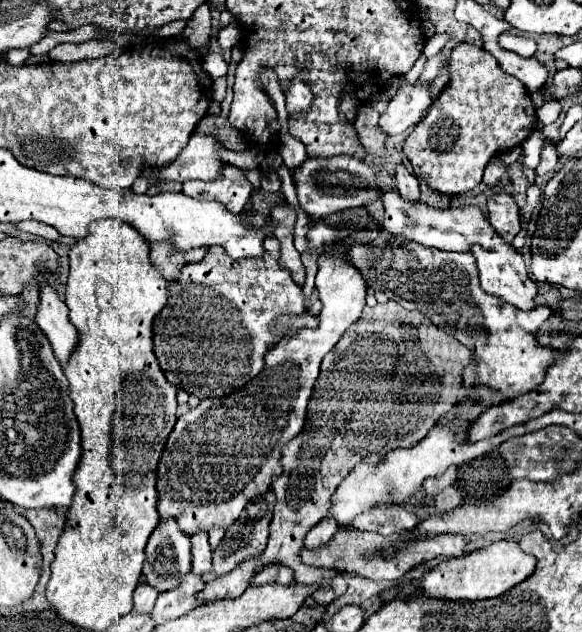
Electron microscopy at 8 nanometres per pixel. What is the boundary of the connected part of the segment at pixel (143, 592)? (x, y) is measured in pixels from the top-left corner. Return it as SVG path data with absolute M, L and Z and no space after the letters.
M139 583L139 587L133 593L133 603L135 603L135 611L139 613L149 613L155 605L157 599L157 591L153 587L147 587L147 583Z

